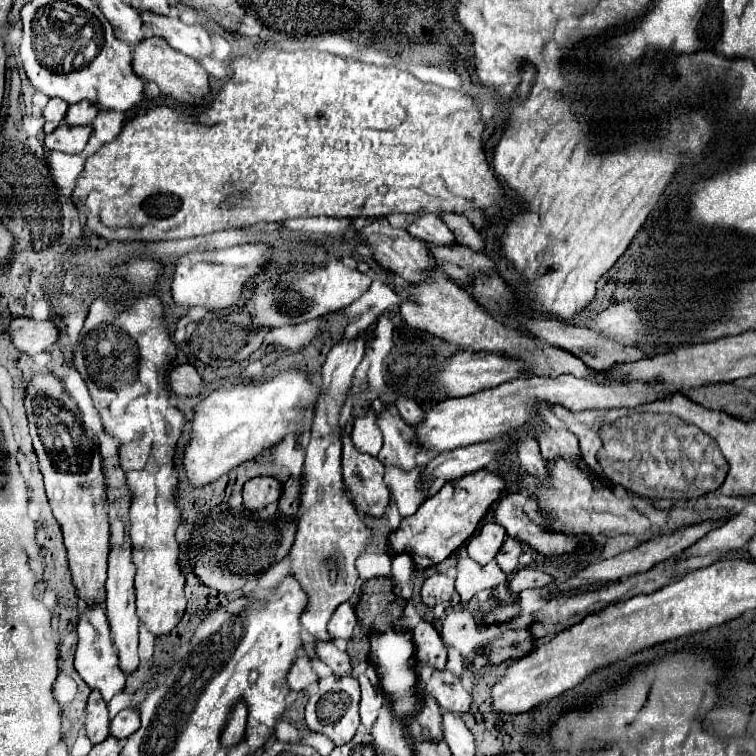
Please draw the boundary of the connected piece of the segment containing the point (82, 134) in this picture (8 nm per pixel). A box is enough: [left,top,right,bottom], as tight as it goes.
[45,122,91,154]

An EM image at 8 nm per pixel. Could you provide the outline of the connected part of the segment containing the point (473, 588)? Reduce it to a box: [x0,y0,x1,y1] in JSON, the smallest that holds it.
[455,558,507,602]

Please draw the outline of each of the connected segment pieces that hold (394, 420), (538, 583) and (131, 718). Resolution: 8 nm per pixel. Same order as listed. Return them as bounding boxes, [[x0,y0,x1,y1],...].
[[377,410,419,472],[509,568,553,594],[111,708,139,742]]

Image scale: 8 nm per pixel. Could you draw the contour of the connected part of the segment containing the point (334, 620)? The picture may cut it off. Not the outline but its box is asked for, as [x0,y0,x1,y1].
[329,602,357,640]

